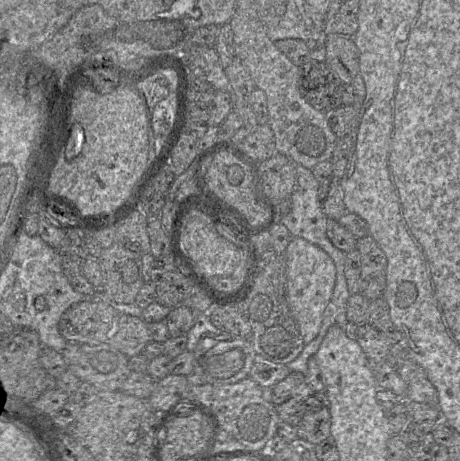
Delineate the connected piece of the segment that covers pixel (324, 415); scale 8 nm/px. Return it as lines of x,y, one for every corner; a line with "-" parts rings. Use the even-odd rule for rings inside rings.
315,392
322,409
317,412
306,412
298,425
298,438
317,445
330,437
330,411
328,399
324,392

